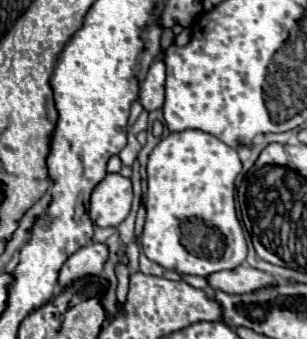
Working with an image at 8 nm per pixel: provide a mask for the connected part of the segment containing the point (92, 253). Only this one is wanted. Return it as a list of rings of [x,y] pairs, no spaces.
[[[89,243],[87,247],[81,247],[61,267],[59,271],[61,287],[71,285],[75,279],[83,275],[101,275],[107,257],[109,257],[109,247],[105,243]]]

